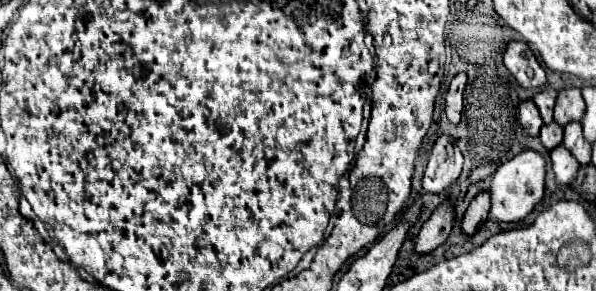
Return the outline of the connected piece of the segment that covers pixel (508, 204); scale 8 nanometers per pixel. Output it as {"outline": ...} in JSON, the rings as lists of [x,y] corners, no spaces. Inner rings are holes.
{"outline":[[[522,150],[512,160],[504,162],[492,176],[492,208],[490,216],[498,222],[518,222],[526,218],[534,206],[544,196],[544,178],[546,178],[546,162],[536,150]]]}

